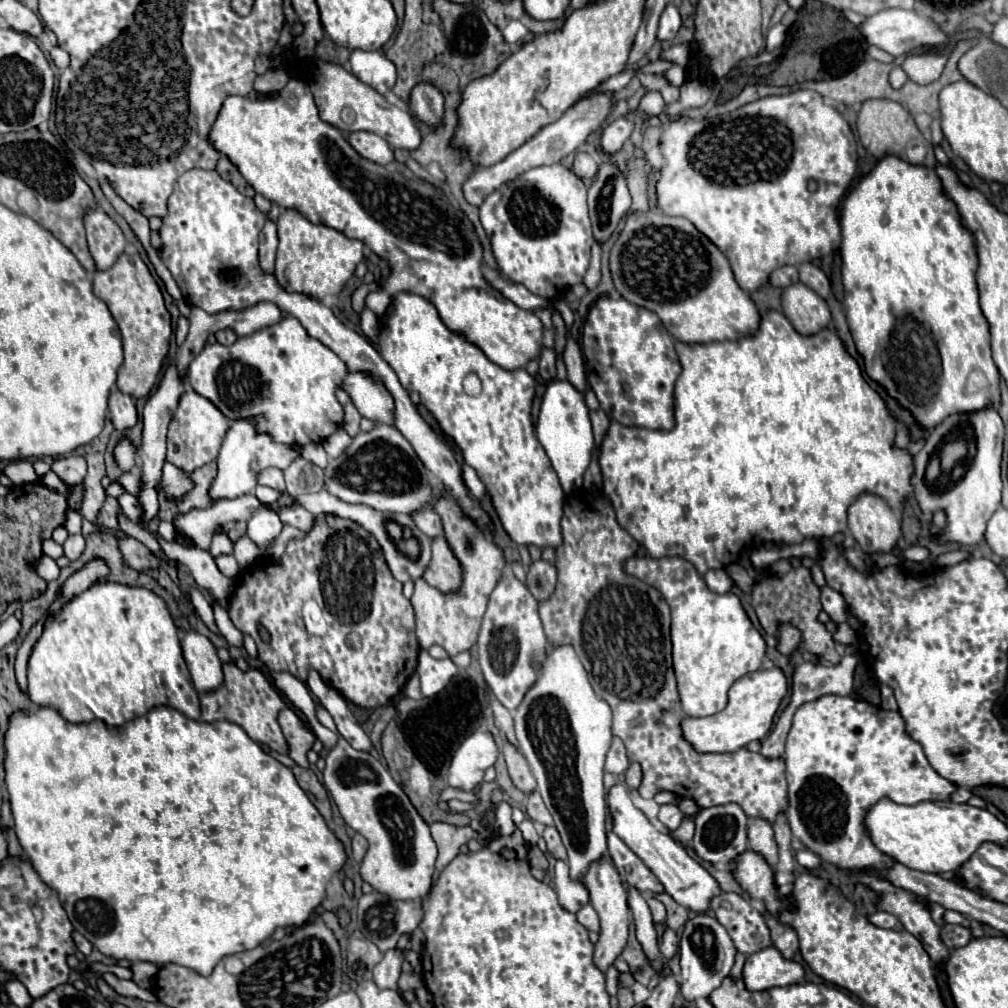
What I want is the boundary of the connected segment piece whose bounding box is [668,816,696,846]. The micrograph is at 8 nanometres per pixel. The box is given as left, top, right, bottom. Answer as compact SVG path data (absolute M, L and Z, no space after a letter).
M684 816L682 824L674 830L674 832L668 832L672 836L674 842L678 842L680 846L688 846L694 838L694 818L696 816Z

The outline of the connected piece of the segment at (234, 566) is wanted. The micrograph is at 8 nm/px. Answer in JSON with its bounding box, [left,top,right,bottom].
[215,555,240,578]

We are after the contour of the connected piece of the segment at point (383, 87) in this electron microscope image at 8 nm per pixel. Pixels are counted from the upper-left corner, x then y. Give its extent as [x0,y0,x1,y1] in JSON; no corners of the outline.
[350,50,396,94]

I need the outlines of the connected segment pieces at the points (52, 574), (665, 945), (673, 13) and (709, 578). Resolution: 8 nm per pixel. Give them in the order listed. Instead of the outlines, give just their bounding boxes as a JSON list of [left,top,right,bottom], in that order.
[[34,556,60,582],[660,928,678,960],[658,4,682,40],[704,570,732,594]]

